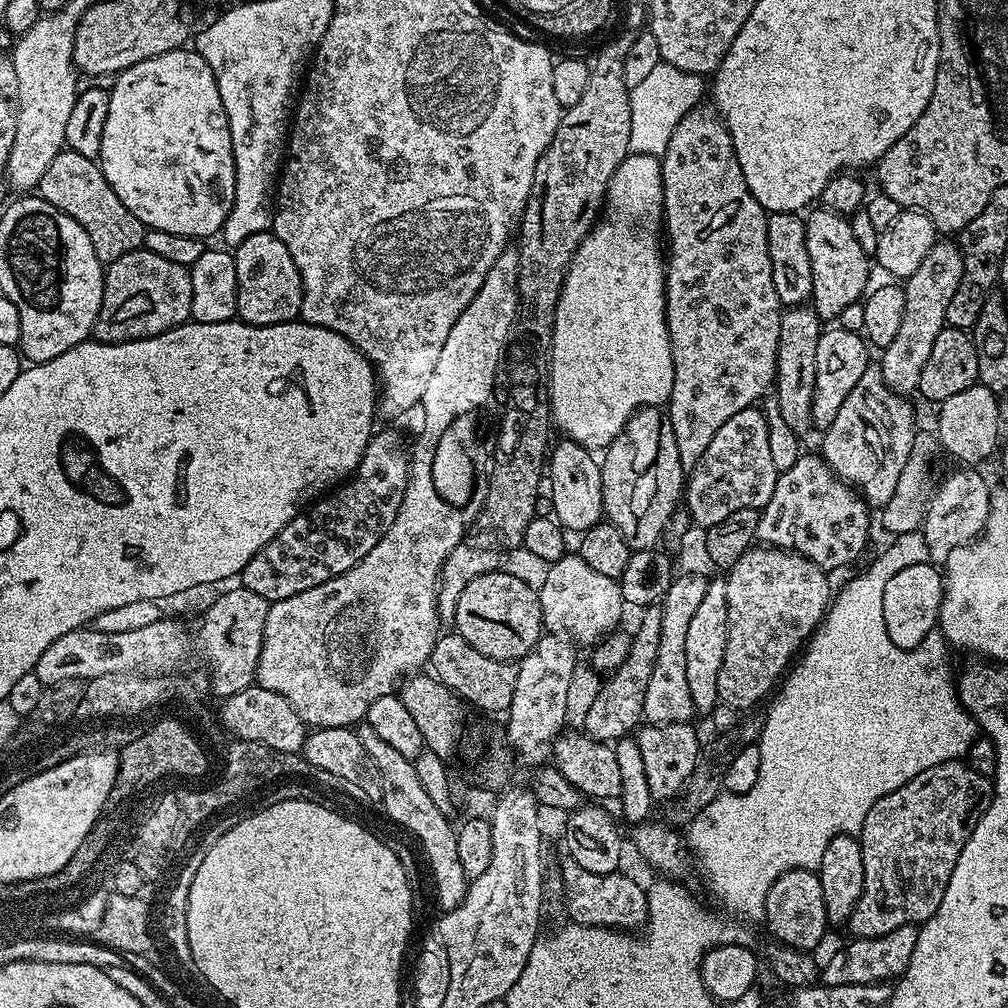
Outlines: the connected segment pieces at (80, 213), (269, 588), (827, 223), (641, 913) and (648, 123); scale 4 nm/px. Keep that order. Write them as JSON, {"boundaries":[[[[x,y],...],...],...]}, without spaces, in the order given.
{"boundaries":[[[[71,150],[60,151],[42,175],[38,195],[40,199],[50,202],[50,206],[62,210],[62,214],[74,218],[74,222],[90,234],[90,246],[94,246],[94,254],[98,254],[101,264],[105,266],[143,245],[144,223],[134,218],[126,206],[122,206],[118,194],[110,190],[110,182],[106,182],[96,160]]],[[[392,428],[385,432],[377,431],[360,457],[360,467],[351,479],[341,483],[331,494],[317,499],[307,510],[301,511],[270,543],[262,546],[262,550],[258,550],[258,554],[246,562],[244,571],[238,577],[239,583],[271,602],[302,594],[302,590],[310,590],[310,586],[322,586],[322,582],[333,580],[338,574],[362,562],[362,558],[366,558],[366,554],[370,554],[370,550],[378,545],[394,522],[409,485],[407,442]]],[[[824,206],[818,208],[817,212],[807,213],[809,216],[806,216],[804,225],[812,271],[810,304],[821,321],[832,322],[840,316],[846,306],[859,301],[865,295],[869,287],[868,260],[870,264],[870,256],[862,250],[862,246],[858,246],[858,238],[854,238],[851,223],[841,213]]],[[[575,866],[568,872],[568,920],[588,928],[632,930],[647,925],[650,919],[650,896],[644,893],[628,876],[613,874],[595,876]]],[[[662,62],[654,66],[654,71],[639,86],[631,88],[628,93],[630,102],[629,153],[663,158],[666,154],[666,146],[670,146],[670,134],[674,134],[674,126],[681,121],[689,109],[701,103],[704,80],[703,75],[682,72]]]]}

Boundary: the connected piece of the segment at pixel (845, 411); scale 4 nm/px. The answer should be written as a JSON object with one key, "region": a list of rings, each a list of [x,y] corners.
{"region":[[[863,373],[858,386],[854,386],[854,390],[846,394],[846,402],[842,402],[842,410],[838,410],[838,415],[835,416],[832,425],[823,429],[822,455],[827,460],[828,467],[841,480],[855,486],[861,497],[868,493],[868,478],[878,478],[874,476],[876,474],[874,466],[884,464],[882,458],[878,458],[878,454],[886,452],[884,446],[896,446],[890,442],[890,424],[893,423],[892,408],[888,408],[885,412],[868,410],[868,376]]]}

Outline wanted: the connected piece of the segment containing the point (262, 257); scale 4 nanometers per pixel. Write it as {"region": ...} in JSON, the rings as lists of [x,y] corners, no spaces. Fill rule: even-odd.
{"region":[[[271,231],[259,232],[235,245],[236,311],[245,324],[286,324],[300,315],[304,284],[290,250]]]}

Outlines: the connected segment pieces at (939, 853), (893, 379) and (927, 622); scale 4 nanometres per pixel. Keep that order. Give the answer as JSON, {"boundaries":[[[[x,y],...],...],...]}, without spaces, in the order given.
{"boundaries":[[[[947,760],[944,764],[930,766],[930,770],[923,770],[922,774],[906,782],[906,786],[874,802],[858,833],[864,885],[860,900],[846,920],[853,937],[890,934],[890,930],[898,930],[907,924],[920,926],[936,913],[946,894],[950,874],[958,862],[958,854],[962,854],[962,846],[970,838],[972,827],[985,809],[989,792],[989,781],[986,782],[978,773],[971,772],[962,762]]],[[[938,242],[930,254],[926,254],[922,266],[918,266],[918,270],[914,270],[914,274],[903,281],[906,310],[902,314],[902,326],[898,329],[894,342],[883,349],[881,356],[884,357],[878,361],[884,383],[893,393],[915,393],[919,389],[926,358],[930,358],[930,350],[934,350],[934,338],[938,338],[946,326],[946,306],[950,306],[950,298],[957,296],[963,269],[959,247],[955,243]]],[[[933,563],[915,564],[900,570],[886,582],[885,593],[882,598],[883,617],[886,621],[886,632],[891,642],[899,649],[912,651],[921,647],[927,640],[926,636],[939,623],[940,609],[944,596],[943,575],[935,569]]]]}

